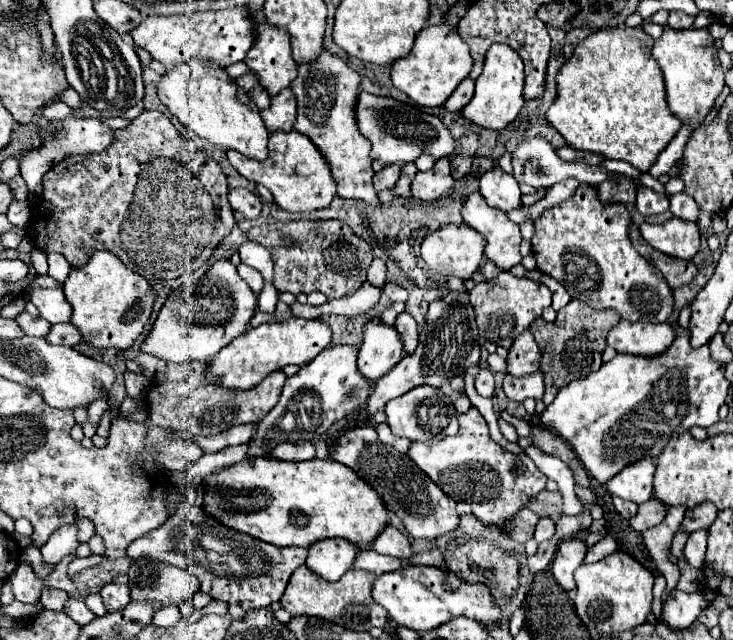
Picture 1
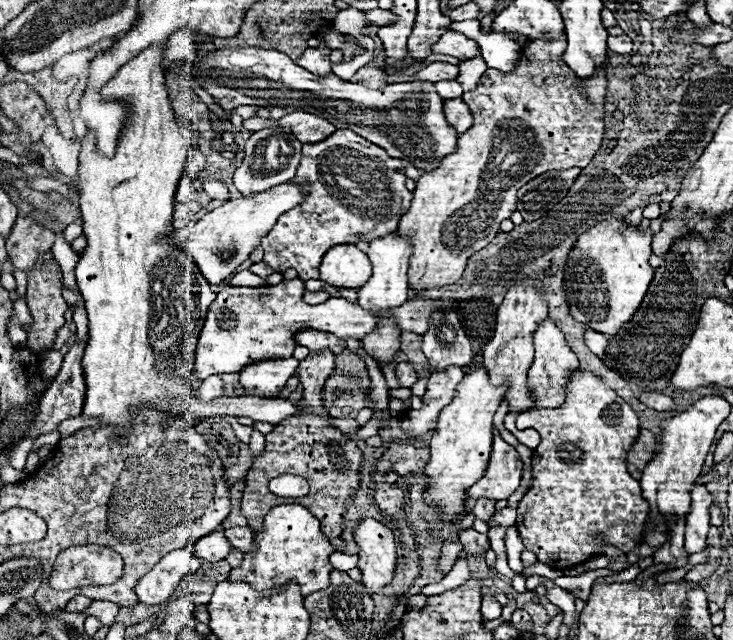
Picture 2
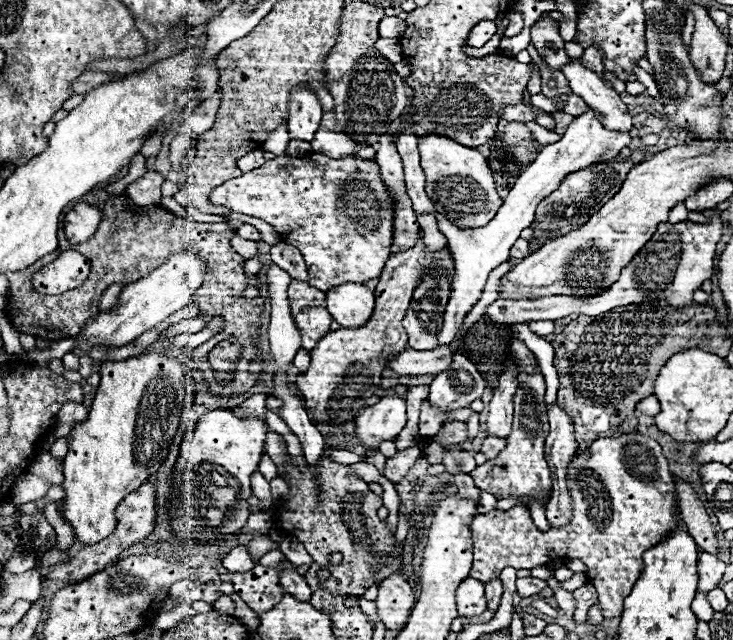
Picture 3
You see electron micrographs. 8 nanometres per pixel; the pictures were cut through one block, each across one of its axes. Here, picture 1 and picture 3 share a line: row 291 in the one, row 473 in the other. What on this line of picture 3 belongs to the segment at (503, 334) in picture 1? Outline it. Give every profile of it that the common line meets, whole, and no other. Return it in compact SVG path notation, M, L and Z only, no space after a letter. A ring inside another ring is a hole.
M510 358L508 368L516 368L518 376L518 388L514 394L514 426L512 434L506 440L506 450L502 450L494 460L488 462L488 466L478 466L470 476L474 478L474 484L480 490L486 490L494 494L496 498L508 498L508 496L520 496L520 504L528 506L530 498L542 498L546 496L546 490L550 490L550 470L544 458L544 438L546 438L546 384L540 372L526 374L522 366Z

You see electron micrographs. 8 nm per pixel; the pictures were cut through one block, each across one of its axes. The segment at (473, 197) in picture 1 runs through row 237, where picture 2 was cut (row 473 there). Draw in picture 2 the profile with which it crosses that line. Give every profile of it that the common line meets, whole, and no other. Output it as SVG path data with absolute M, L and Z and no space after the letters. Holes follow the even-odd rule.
M496 434L484 476L468 488L468 498L480 500L482 496L486 496L494 502L508 500L510 494L514 494L514 490L518 488L520 476L522 460L518 452Z

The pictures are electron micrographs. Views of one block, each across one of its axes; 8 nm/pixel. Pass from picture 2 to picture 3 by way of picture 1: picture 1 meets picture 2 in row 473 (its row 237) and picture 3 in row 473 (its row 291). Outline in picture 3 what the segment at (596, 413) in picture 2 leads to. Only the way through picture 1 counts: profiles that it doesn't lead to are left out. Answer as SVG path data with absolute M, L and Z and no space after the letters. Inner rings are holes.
M628 432L628 434L620 434L616 438L598 438L592 442L592 446L586 452L580 452L572 458L572 462L568 464L568 492L570 492L570 500L572 500L572 518L566 526L560 528L548 528L546 532L538 530L530 518L530 510L526 506L514 506L512 510L504 512L504 510L492 510L488 514L478 514L472 520L472 540L474 540L474 568L470 570L470 578L476 578L480 582L486 582L490 576L498 576L502 568L512 566L512 568L536 568L536 566L548 566L550 562L556 562L554 558L566 558L566 560L582 560L588 566L586 578L590 584L594 584L596 592L598 592L598 602L602 608L604 618L612 618L612 616L620 616L622 614L622 600L626 594L630 594L634 580L638 580L640 572L642 572L642 552L646 552L646 548L652 548L654 544L658 544L658 540L662 540L662 536L666 536L666 532L670 528L674 528L674 524L678 524L680 516L678 516L678 508L676 508L676 496L674 496L674 478L672 472L668 470L668 462L662 454L662 448L656 440L652 440L646 434L640 432Z

